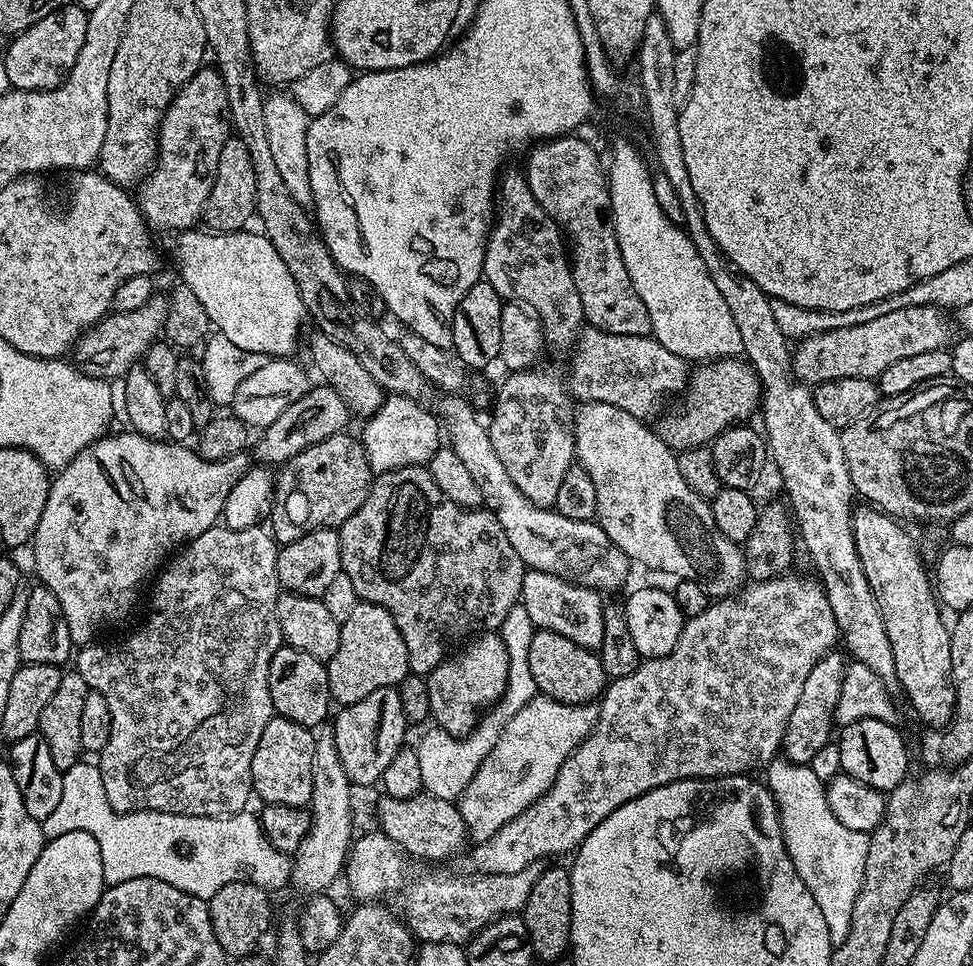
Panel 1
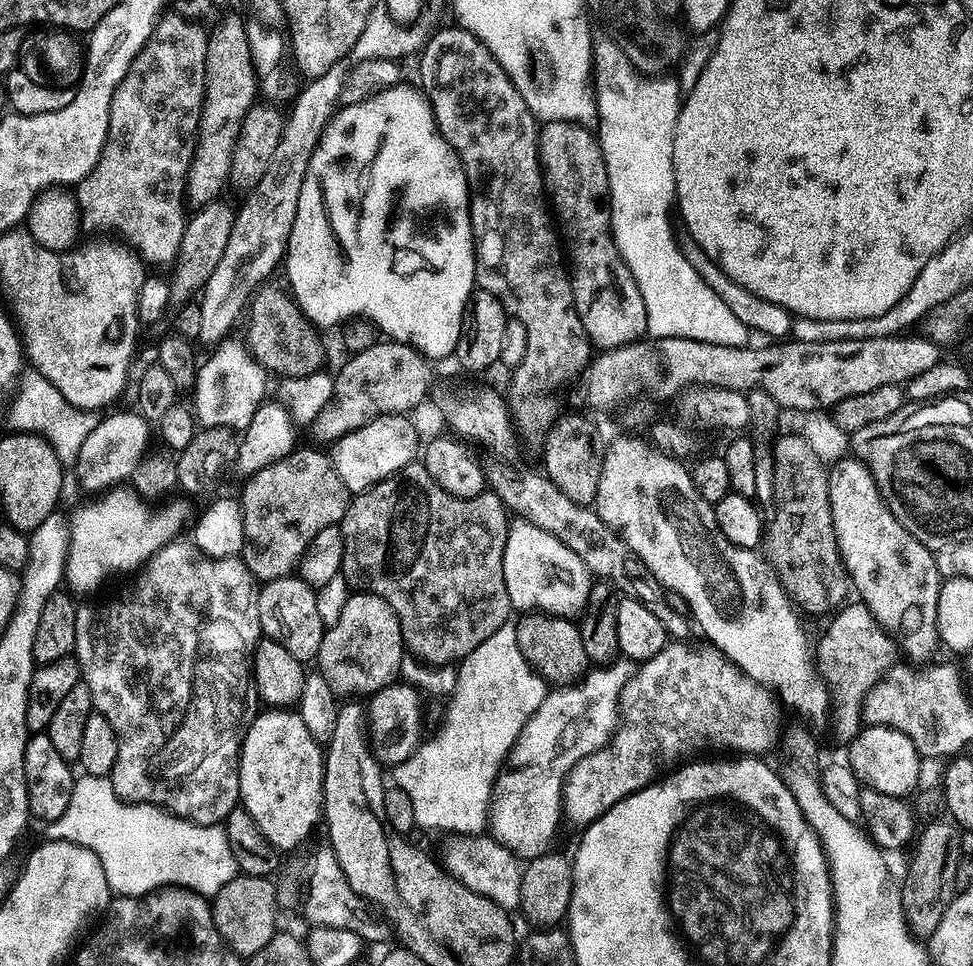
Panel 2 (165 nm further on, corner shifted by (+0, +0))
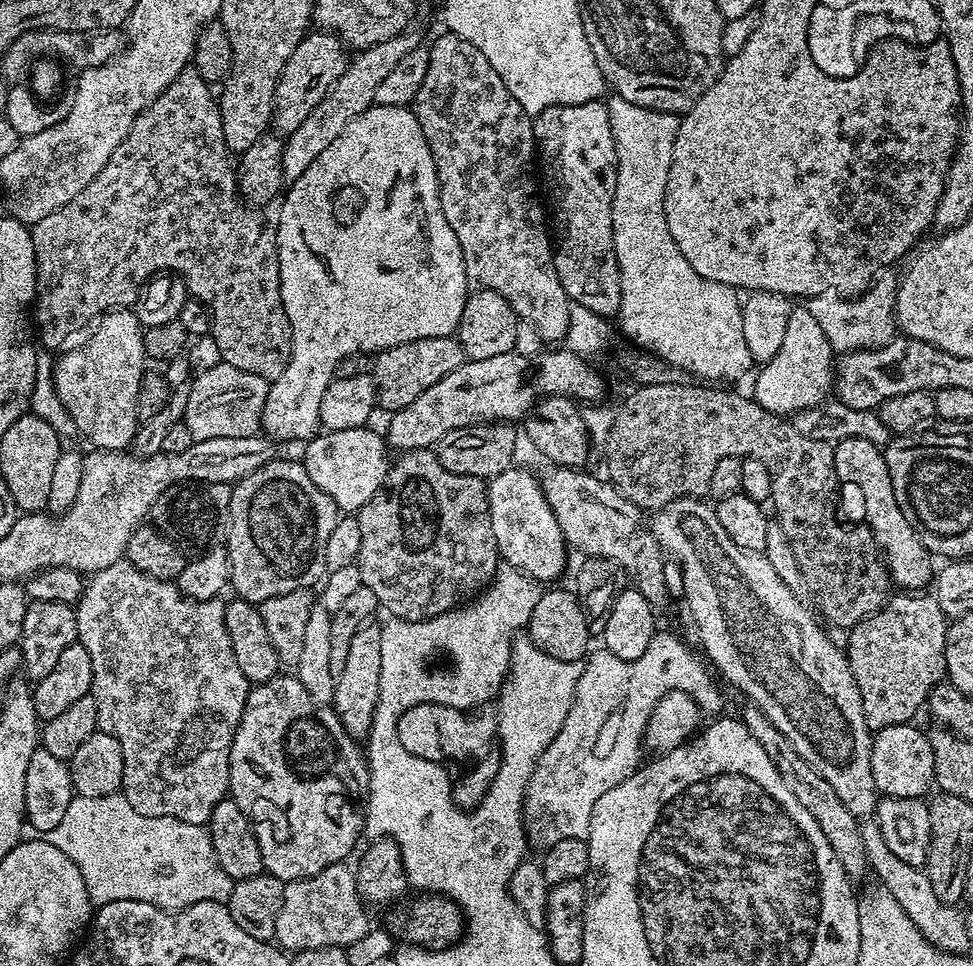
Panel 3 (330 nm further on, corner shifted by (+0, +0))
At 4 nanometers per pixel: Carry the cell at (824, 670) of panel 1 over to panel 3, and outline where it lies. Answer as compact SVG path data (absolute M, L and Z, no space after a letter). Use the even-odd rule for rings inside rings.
M900 594L895 600L896 597L873 616L858 622L847 633L848 665L854 674L854 682L858 682L864 717L872 730L915 721L916 711L927 705L932 689L946 676L946 634L950 620L944 615L942 606L938 606L935 595Z

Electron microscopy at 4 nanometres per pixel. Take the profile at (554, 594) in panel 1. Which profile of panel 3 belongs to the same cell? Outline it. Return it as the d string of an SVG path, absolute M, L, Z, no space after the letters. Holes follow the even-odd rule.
M513 466L508 468L502 474L492 477L491 480L487 481L488 485L488 501L490 502L490 526L494 526L494 542L496 543L496 550L500 554L501 561L508 564L512 568L516 568L518 571L524 573L526 576L531 576L533 580L537 582L545 582L544 580L552 580L548 582L556 582L560 575L564 572L564 567L568 564L568 555L570 555L570 549L567 544L564 543L564 535L562 530L558 526L558 522L554 518L554 514L550 510L550 506L546 502L544 497L544 490L540 487L539 479L534 475L531 476L524 468L519 466Z

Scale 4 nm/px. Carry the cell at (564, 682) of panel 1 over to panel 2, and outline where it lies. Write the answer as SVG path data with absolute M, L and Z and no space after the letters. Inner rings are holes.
M530 612L515 621L518 646L539 676L552 686L567 686L577 683L589 671L590 661L582 647L580 625L566 616L552 616L549 612Z

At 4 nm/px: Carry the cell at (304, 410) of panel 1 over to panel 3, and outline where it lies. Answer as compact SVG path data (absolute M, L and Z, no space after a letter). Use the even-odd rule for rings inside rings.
M455 335L438 338L418 338L414 342L399 344L393 348L385 348L375 357L376 372L374 379L378 393L378 404L389 413L402 410L422 394L422 390L430 390L434 382L442 382L446 374L454 374L458 366L466 362L466 357L459 339Z

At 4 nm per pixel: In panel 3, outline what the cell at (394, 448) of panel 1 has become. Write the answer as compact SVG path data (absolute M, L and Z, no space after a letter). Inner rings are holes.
M372 426L350 430L321 431L303 445L302 463L310 482L327 494L344 514L356 514L382 486L390 467L389 445Z

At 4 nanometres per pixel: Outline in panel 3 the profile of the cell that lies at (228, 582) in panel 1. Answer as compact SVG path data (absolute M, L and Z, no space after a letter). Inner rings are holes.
M127 559L114 562L114 566L106 566L106 570L91 573L84 585L84 593L76 601L76 621L78 622L77 641L86 646L86 654L90 654L90 666L94 666L91 696L98 706L99 731L118 738L118 746L122 746L122 795L138 810L138 814L150 818L169 816L182 822L207 825L210 814L214 814L214 806L229 795L230 782L230 750L234 742L234 734L238 730L238 722L242 718L242 710L246 706L246 698L250 691L248 679L242 674L238 662L234 659L234 648L230 646L230 634L226 634L226 618L224 617L223 599L191 600L183 596L179 588L171 580L159 580L148 573L135 568Z

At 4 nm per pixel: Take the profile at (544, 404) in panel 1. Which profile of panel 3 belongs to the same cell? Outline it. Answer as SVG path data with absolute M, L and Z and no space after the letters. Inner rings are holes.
M443 35L438 37L428 48L426 78L422 78L422 86L410 105L418 118L418 126L422 126L422 134L426 134L426 142L430 146L430 154L434 158L436 177L440 187L442 214L446 214L446 222L450 222L450 226L458 238L458 246L462 246L462 258L464 259L469 281L480 288L489 288L498 294L502 294L502 298L506 298L506 302L510 302L514 314L520 320L530 322L534 326L536 332L540 335L541 341L563 341L567 334L567 327L570 325L570 304L572 301L569 300L566 290L562 290L562 282L558 282L558 270L554 266L554 258L552 257L554 240L550 235L549 225L548 228L544 225L544 208L540 205L539 194L536 193L538 164L534 157L537 155L538 149L536 147L536 135L532 133L533 117L528 116L526 110L522 110L522 106L518 106L518 98L514 98L514 94L510 94L510 90L506 90L506 82L502 82L502 78L498 78L494 66L490 66L486 54L482 54L482 50L478 50L478 46L474 46L474 42L466 42L460 36Z

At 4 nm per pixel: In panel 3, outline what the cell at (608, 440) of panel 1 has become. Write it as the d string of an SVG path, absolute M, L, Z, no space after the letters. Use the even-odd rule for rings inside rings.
M679 497L665 508L655 509L653 516L656 517L650 520L656 541L671 559L681 564L685 576L683 599L692 611L692 620L704 647L703 655L717 673L720 671L738 691L745 692L747 699L774 722L776 729L790 738L790 746L834 786L834 794L842 798L850 814L857 818L871 817L878 799L874 774L870 774L873 733L864 717L862 694L858 694L858 682L854 682L845 649L832 644L831 638L816 625L809 605L804 605L796 597L797 593L778 578L766 556L743 552L734 546L730 534L726 534L722 522L718 522L715 507L708 505L707 508L703 503L700 498Z

